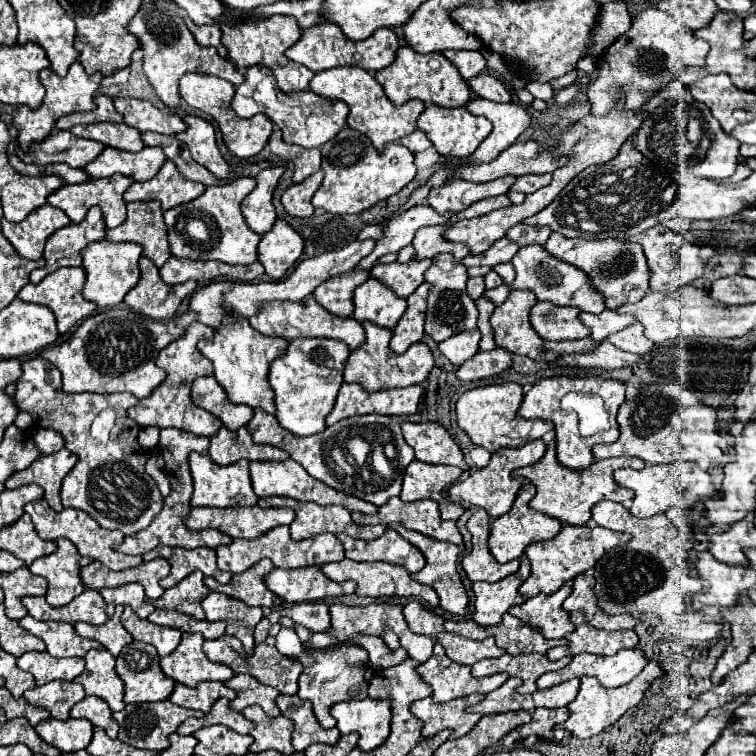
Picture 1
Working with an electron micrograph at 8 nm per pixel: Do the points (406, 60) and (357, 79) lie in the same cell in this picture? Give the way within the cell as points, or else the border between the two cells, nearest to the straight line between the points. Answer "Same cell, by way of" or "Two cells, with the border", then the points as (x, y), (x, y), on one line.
Two cells, with the border (374, 73), (375, 80), (379, 82), (387, 98), (395, 106), (402, 106), (405, 102), (412, 99), (419, 99), (425, 103), (426, 107)

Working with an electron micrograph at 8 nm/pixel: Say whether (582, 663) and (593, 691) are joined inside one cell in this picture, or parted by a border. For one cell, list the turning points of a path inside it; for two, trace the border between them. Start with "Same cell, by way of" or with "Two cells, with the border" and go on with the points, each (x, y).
Two cells, with the border (580, 679), (593, 677), (599, 681), (603, 688), (618, 688), (636, 678), (648, 664), (648, 661)

